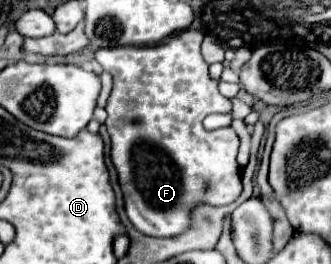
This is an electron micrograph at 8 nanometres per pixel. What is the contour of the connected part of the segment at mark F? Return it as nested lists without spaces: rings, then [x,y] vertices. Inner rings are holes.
[[[184,29],[154,47],[108,47],[96,51],[96,61],[114,77],[114,89],[106,105],[106,129],[112,139],[112,163],[118,171],[124,205],[132,225],[150,237],[174,237],[190,225],[190,209],[198,201],[228,205],[240,195],[240,165],[236,161],[238,135],[234,129],[204,129],[202,121],[210,113],[230,113],[232,103],[218,91],[218,81],[210,77],[202,59],[202,31]]]

